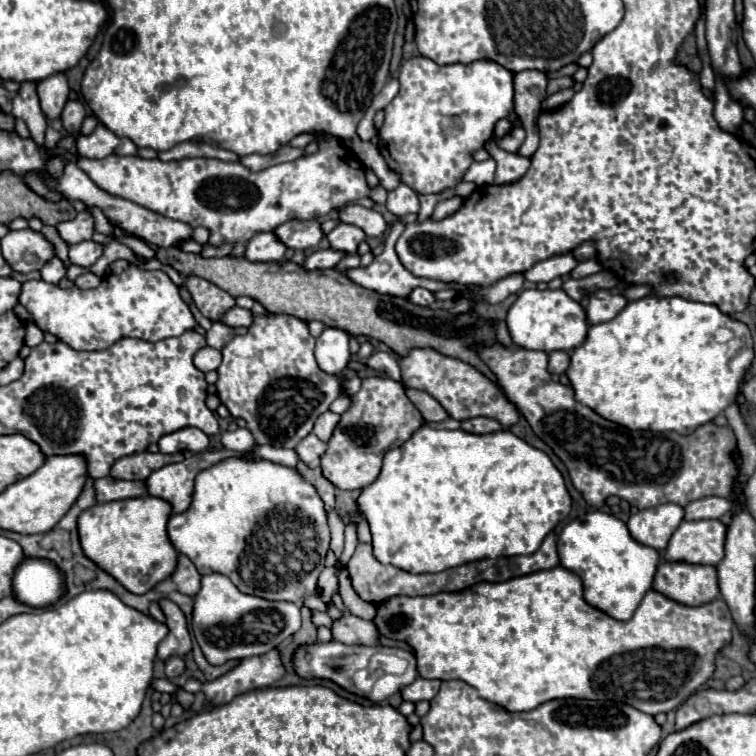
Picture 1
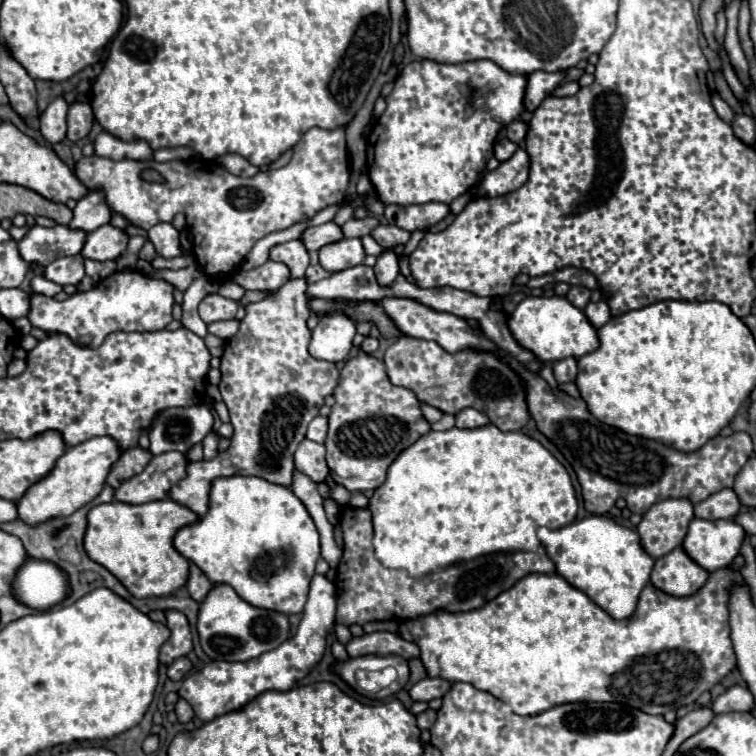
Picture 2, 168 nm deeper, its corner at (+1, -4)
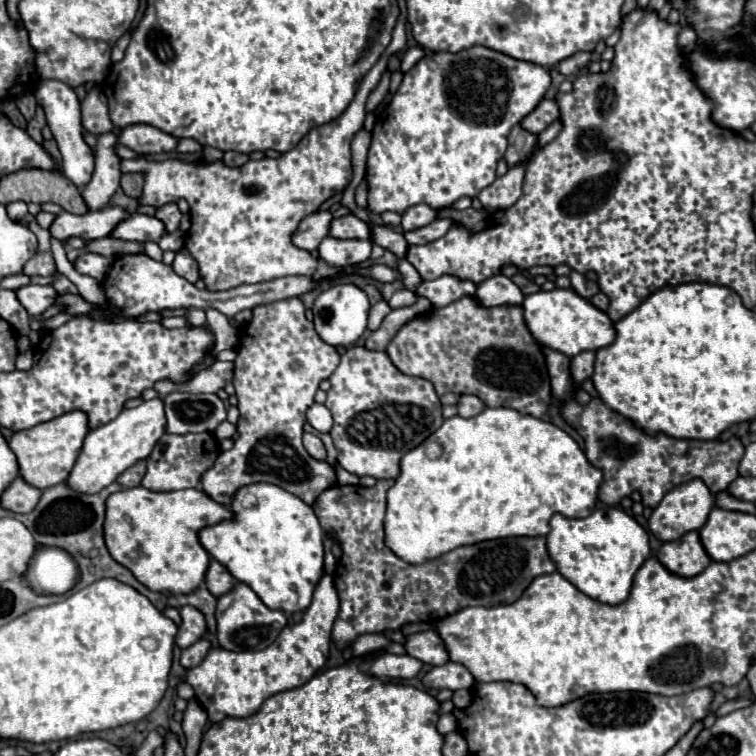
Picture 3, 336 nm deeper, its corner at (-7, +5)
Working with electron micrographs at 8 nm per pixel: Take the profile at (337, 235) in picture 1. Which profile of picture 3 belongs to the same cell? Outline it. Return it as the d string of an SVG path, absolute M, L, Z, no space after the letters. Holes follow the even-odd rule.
M325 237L319 245L319 257L331 267L349 267L359 265L369 259L371 255L371 241L359 239L335 239Z

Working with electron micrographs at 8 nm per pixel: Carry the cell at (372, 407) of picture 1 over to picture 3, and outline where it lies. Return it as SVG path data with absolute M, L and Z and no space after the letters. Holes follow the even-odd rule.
M351 347L341 355L339 367L329 377L331 389L327 391L325 407L333 415L331 437L337 449L339 465L353 475L371 475L375 479L395 479L399 475L401 457L421 445L443 423L439 395L427 379L401 373L387 353L369 351L365 347Z

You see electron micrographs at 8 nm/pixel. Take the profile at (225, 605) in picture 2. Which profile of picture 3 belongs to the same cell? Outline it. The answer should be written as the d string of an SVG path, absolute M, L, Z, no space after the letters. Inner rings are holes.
M235 583L235 587L227 595L219 597L215 615L217 615L217 639L219 639L221 647L225 647L229 651L259 651L259 649L265 649L267 645L271 645L275 641L275 637L287 625L283 611L275 611L275 609L269 609L267 605L263 605L263 601L259 601L259 597L253 593L253 589L243 585L243 583Z

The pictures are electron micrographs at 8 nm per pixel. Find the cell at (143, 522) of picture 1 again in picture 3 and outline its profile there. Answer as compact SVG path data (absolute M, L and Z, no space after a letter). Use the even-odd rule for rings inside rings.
M133 487L107 499L105 543L111 557L127 567L147 589L161 593L193 593L205 579L209 553L199 543L199 531L233 519L229 507L211 501L201 489L151 491Z

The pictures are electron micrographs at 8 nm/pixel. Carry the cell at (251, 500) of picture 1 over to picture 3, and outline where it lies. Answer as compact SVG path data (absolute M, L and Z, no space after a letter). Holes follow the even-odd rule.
M255 483L255 485L239 489L237 495L233 497L231 511L235 513L231 521L221 521L213 527L205 527L199 533L201 545L209 551L211 557L215 557L221 565L225 565L237 581L249 585L267 607L281 609L283 613L305 611L307 605L311 603L315 585L319 583L319 577L323 575L323 553L325 553L323 551L323 529L319 525L315 511L307 503L303 503L299 497L269 483ZM247 493L255 497L253 507L243 507L241 499Z

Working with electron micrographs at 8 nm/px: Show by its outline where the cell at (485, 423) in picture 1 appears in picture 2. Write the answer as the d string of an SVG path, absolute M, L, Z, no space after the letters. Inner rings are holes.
M465 408L461 410L457 416L457 428L479 428L479 426L487 426L489 418L473 408Z

